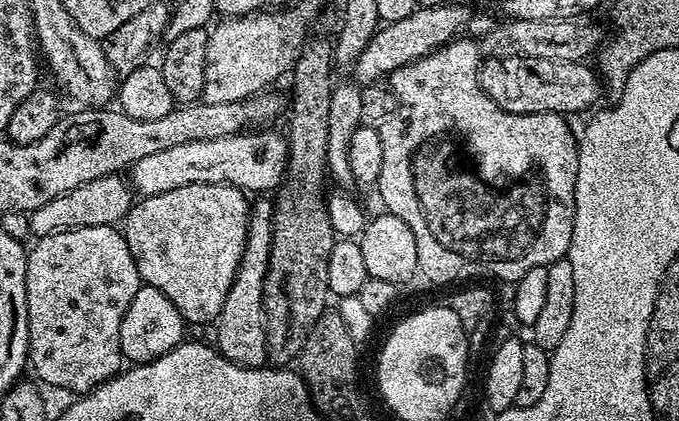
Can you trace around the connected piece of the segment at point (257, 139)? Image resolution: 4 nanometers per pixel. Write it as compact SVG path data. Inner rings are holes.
M249 130L226 134L226 138L182 142L182 146L170 146L170 150L138 158L130 168L131 187L141 197L166 194L166 190L178 190L178 186L191 184L229 184L246 194L271 193L279 189L288 171L288 142L281 133L279 136L268 131L272 130Z

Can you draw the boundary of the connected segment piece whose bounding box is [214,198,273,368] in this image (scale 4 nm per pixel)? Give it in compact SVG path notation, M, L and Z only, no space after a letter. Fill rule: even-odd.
M268 198L257 200L260 201L257 204L255 201L250 208L248 237L240 268L236 271L236 277L230 286L230 294L226 294L226 302L222 302L222 310L214 321L216 351L243 368L262 368L269 363L264 329L264 279L268 273L268 259L272 245L273 201Z

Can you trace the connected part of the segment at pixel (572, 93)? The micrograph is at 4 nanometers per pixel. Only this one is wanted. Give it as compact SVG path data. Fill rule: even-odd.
M488 56L480 65L480 88L502 110L514 114L584 112L602 93L602 80L588 62L550 62L550 58Z

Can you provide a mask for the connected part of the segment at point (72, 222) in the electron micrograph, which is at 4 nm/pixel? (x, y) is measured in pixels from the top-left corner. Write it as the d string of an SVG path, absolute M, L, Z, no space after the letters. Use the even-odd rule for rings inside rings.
M123 175L94 178L94 182L74 186L74 190L58 194L56 198L50 198L50 202L46 202L44 206L35 208L30 213L30 232L33 237L39 238L66 230L78 230L86 226L106 226L107 224L116 226L123 221L124 215L131 210L133 203L133 189Z

